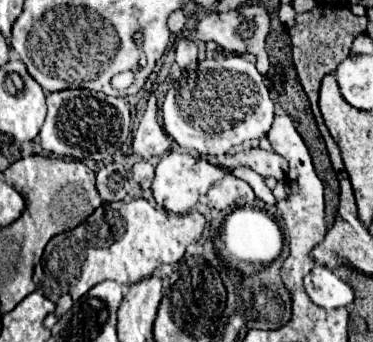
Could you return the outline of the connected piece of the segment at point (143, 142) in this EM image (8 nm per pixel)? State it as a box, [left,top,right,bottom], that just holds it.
[132,100,170,160]

